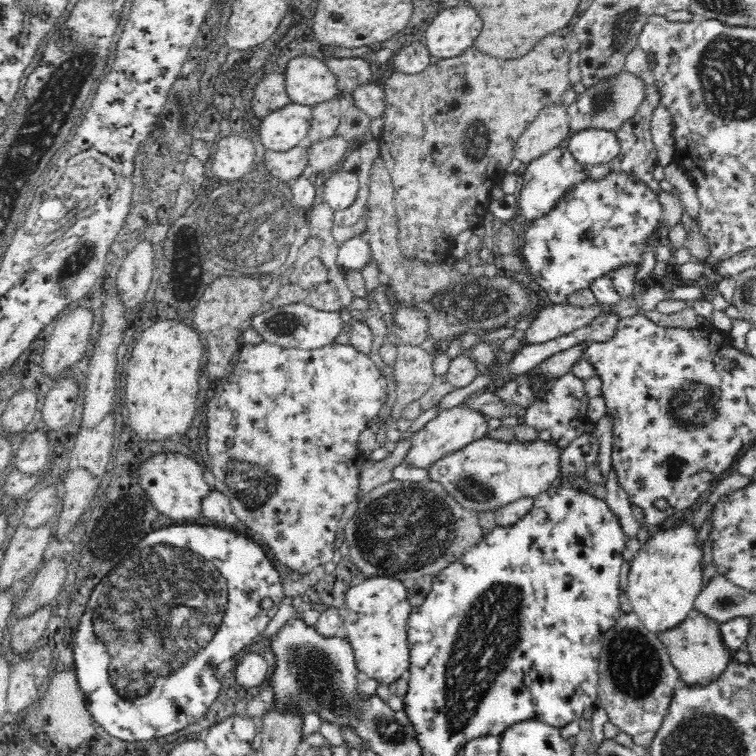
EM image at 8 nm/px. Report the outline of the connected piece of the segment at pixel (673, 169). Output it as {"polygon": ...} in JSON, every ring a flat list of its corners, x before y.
{"polygon":[[676,162,667,164,663,172,665,180,677,190,677,195,685,208,686,214,696,220,701,204,699,203,697,190,692,179]]}

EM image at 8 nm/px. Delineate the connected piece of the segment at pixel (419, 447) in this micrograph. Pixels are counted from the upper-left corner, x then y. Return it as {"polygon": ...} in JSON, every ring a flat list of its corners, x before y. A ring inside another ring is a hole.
{"polygon":[[462,404,454,406,439,412,434,420,426,423,424,428,413,437,412,446,410,446,410,452,406,454,405,461,414,468,430,469,430,466,433,466,437,461,463,450,472,442,487,437,488,432,487,419,483,414]]}

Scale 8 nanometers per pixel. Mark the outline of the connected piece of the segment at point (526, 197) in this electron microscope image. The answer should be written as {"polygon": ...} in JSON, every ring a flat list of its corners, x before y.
{"polygon":[[566,145,558,146,549,150,546,154,535,158,528,163,524,170,523,184,520,190,520,200,517,202,519,220,526,220,529,223,548,212,556,206,556,202,564,196,570,194,570,190,578,184,584,182,589,176,589,168,580,164,567,149]]}

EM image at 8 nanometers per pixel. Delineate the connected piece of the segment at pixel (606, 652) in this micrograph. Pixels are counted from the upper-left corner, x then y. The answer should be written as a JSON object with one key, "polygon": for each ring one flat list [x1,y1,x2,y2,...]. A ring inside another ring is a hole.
{"polygon":[[625,612,605,634,604,647,599,656,596,705,606,710,609,721,619,732,631,736,635,749,641,752,651,745,656,731,661,727,678,678,680,673,658,635,646,629,636,613]]}

